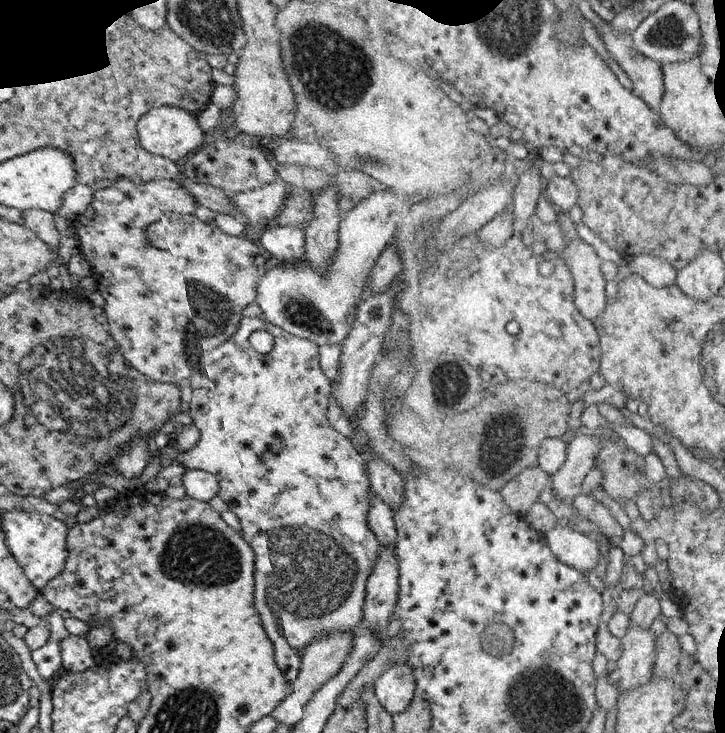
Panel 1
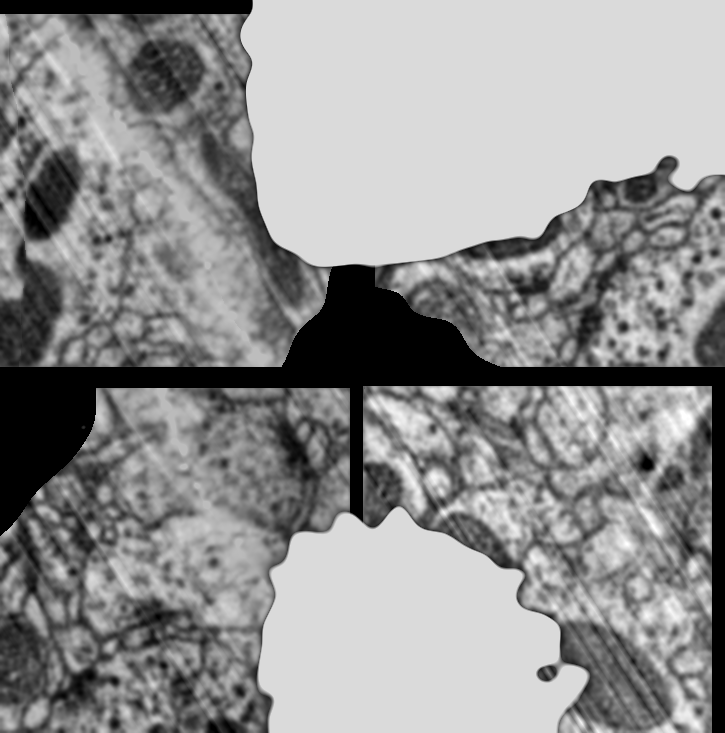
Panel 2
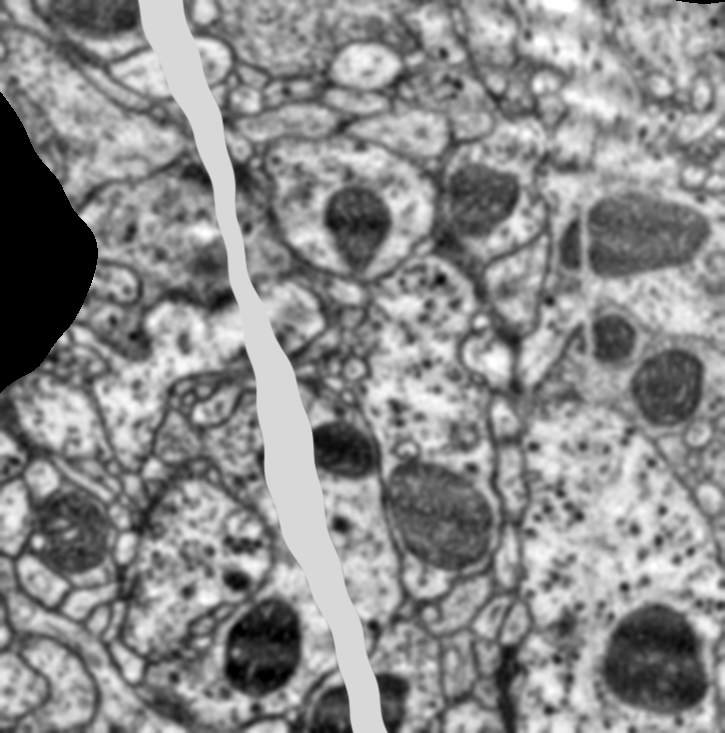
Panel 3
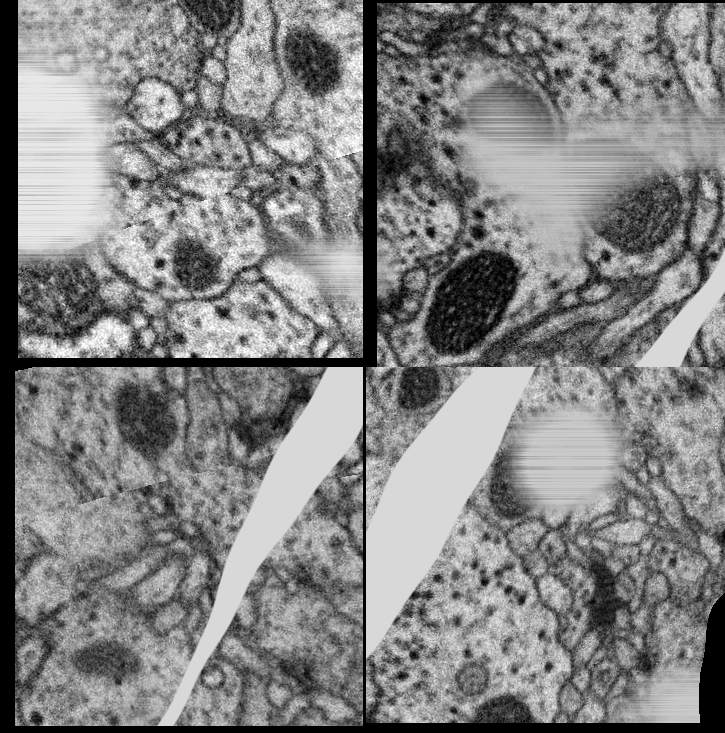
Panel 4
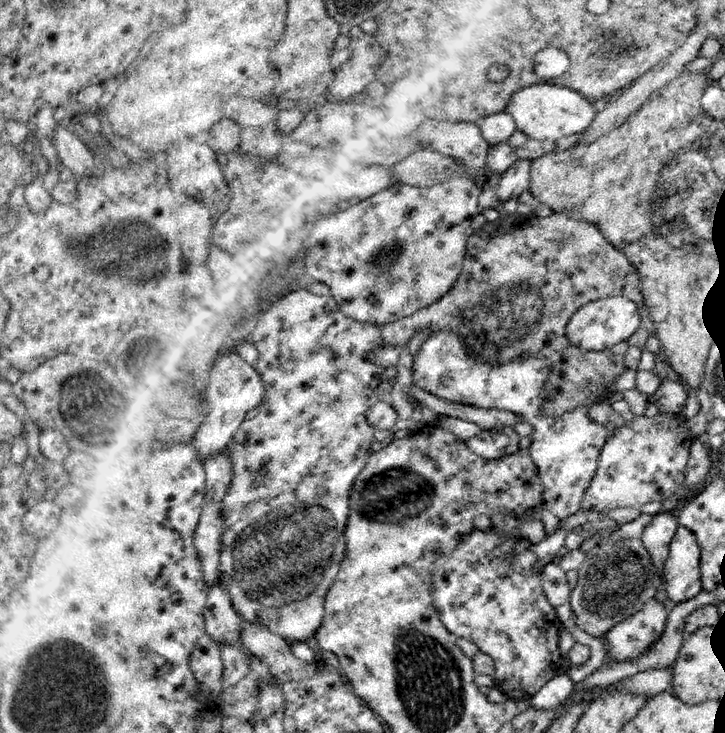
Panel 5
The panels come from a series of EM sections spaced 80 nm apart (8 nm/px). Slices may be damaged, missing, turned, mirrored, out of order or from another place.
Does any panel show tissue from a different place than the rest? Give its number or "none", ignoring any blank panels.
none

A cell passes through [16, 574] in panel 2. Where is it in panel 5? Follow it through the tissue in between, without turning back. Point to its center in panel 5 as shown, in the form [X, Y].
[657, 538]

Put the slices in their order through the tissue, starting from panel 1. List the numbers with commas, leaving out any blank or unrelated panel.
1, 4, 5, 3, 2

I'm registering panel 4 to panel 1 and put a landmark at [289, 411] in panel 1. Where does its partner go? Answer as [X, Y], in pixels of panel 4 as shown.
[625, 28]

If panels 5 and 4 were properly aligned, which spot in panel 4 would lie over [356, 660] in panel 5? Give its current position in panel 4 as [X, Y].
[547, 295]

